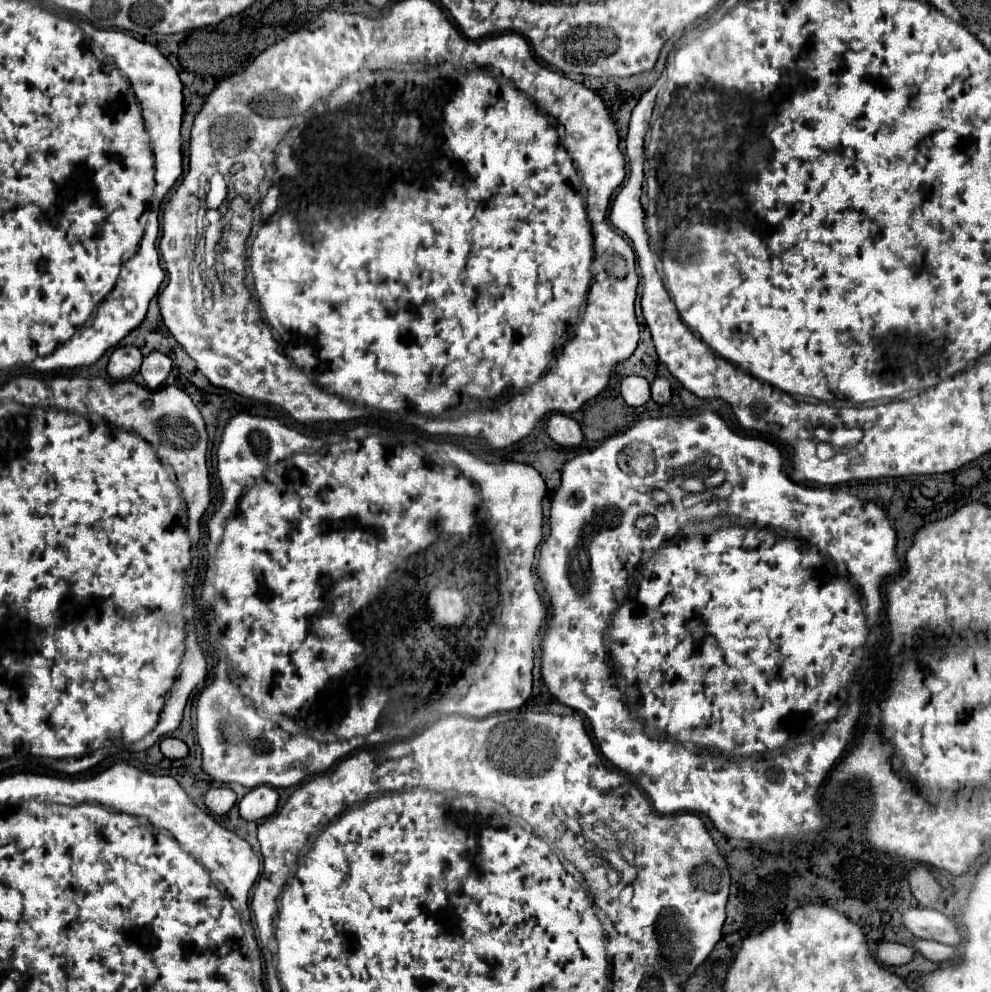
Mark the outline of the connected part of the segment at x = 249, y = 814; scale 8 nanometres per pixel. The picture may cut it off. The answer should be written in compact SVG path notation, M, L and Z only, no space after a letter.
M260 785L244 795L238 803L240 817L246 821L258 821L270 817L278 807L278 793L268 785Z

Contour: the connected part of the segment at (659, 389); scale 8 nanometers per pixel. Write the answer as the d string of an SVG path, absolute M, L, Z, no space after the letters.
M656 377L652 381L652 399L660 405L666 405L670 401L670 383L664 377Z

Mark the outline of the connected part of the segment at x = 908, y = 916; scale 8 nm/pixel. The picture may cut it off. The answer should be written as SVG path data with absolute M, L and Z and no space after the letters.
M910 907L902 913L902 923L918 939L932 939L944 945L956 945L960 933L956 925L942 913L926 907Z

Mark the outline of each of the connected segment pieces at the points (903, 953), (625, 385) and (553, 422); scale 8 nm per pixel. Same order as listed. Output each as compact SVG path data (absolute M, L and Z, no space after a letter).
M890 941L880 943L876 951L876 959L886 967L904 965L912 959L912 955L914 951L910 947L900 945L900 943L890 943Z
M624 377L620 383L620 395L630 407L640 407L650 399L650 383L644 377Z
M554 413L548 417L546 433L562 447L576 447L582 443L580 425L562 413Z

